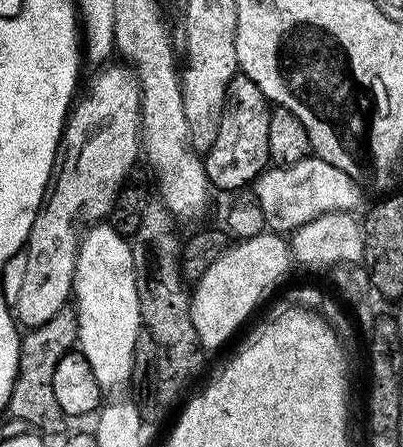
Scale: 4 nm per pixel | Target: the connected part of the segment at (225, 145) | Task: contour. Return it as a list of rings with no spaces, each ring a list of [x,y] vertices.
[[[236,73],[231,79],[227,89],[227,100],[223,104],[221,124],[217,128],[217,140],[206,150],[203,158],[203,167],[207,173],[207,181],[218,190],[239,190],[242,186],[250,187],[265,170],[268,169],[271,157],[269,156],[269,120],[271,119],[272,107],[267,97],[257,88],[253,80],[243,73]]]

